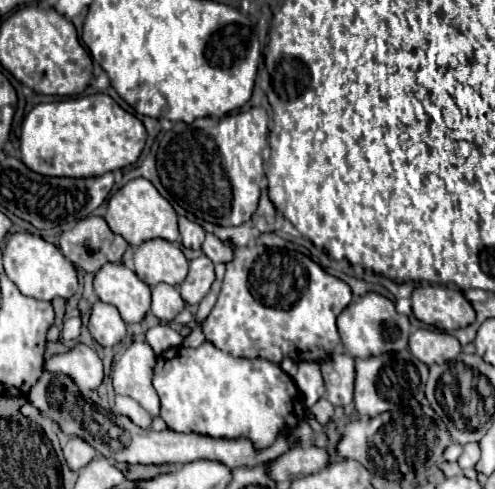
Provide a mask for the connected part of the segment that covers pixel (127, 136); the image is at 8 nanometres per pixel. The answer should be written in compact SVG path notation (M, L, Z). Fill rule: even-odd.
M96 93L36 105L22 121L20 159L50 177L96 177L138 161L146 143L142 121L124 111L110 95Z

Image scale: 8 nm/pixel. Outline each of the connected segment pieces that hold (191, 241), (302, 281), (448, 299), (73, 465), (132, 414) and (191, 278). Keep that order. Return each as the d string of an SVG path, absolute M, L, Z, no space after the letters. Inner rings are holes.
M178 217L178 225L180 225L180 239L182 239L182 245L184 247L188 247L188 249L200 249L200 245L202 245L202 241L204 241L204 229L198 225L198 223L194 223L194 221L190 221L190 219L186 219L186 217Z
M234 247L234 259L226 263L226 275L222 281L222 291L210 315L202 323L206 341L218 349L246 359L268 359L270 363L280 363L284 357L292 361L324 361L336 345L340 345L340 335L336 329L336 317L352 301L350 287L328 275L318 263L298 251L284 251L278 247Z
M442 285L416 287L412 293L412 311L422 323L448 333L468 327L476 319L476 313L462 291Z
M70 437L70 441L64 447L64 457L72 471L80 471L82 465L88 465L96 455L96 449L86 443L82 437Z
M116 395L116 397L114 397L114 403L116 403L116 413L130 417L136 425L142 425L144 429L152 425L152 417L150 417L132 397Z
M200 255L190 261L190 271L186 279L180 283L180 295L188 305L198 305L202 297L210 291L210 285L214 281L214 263Z

